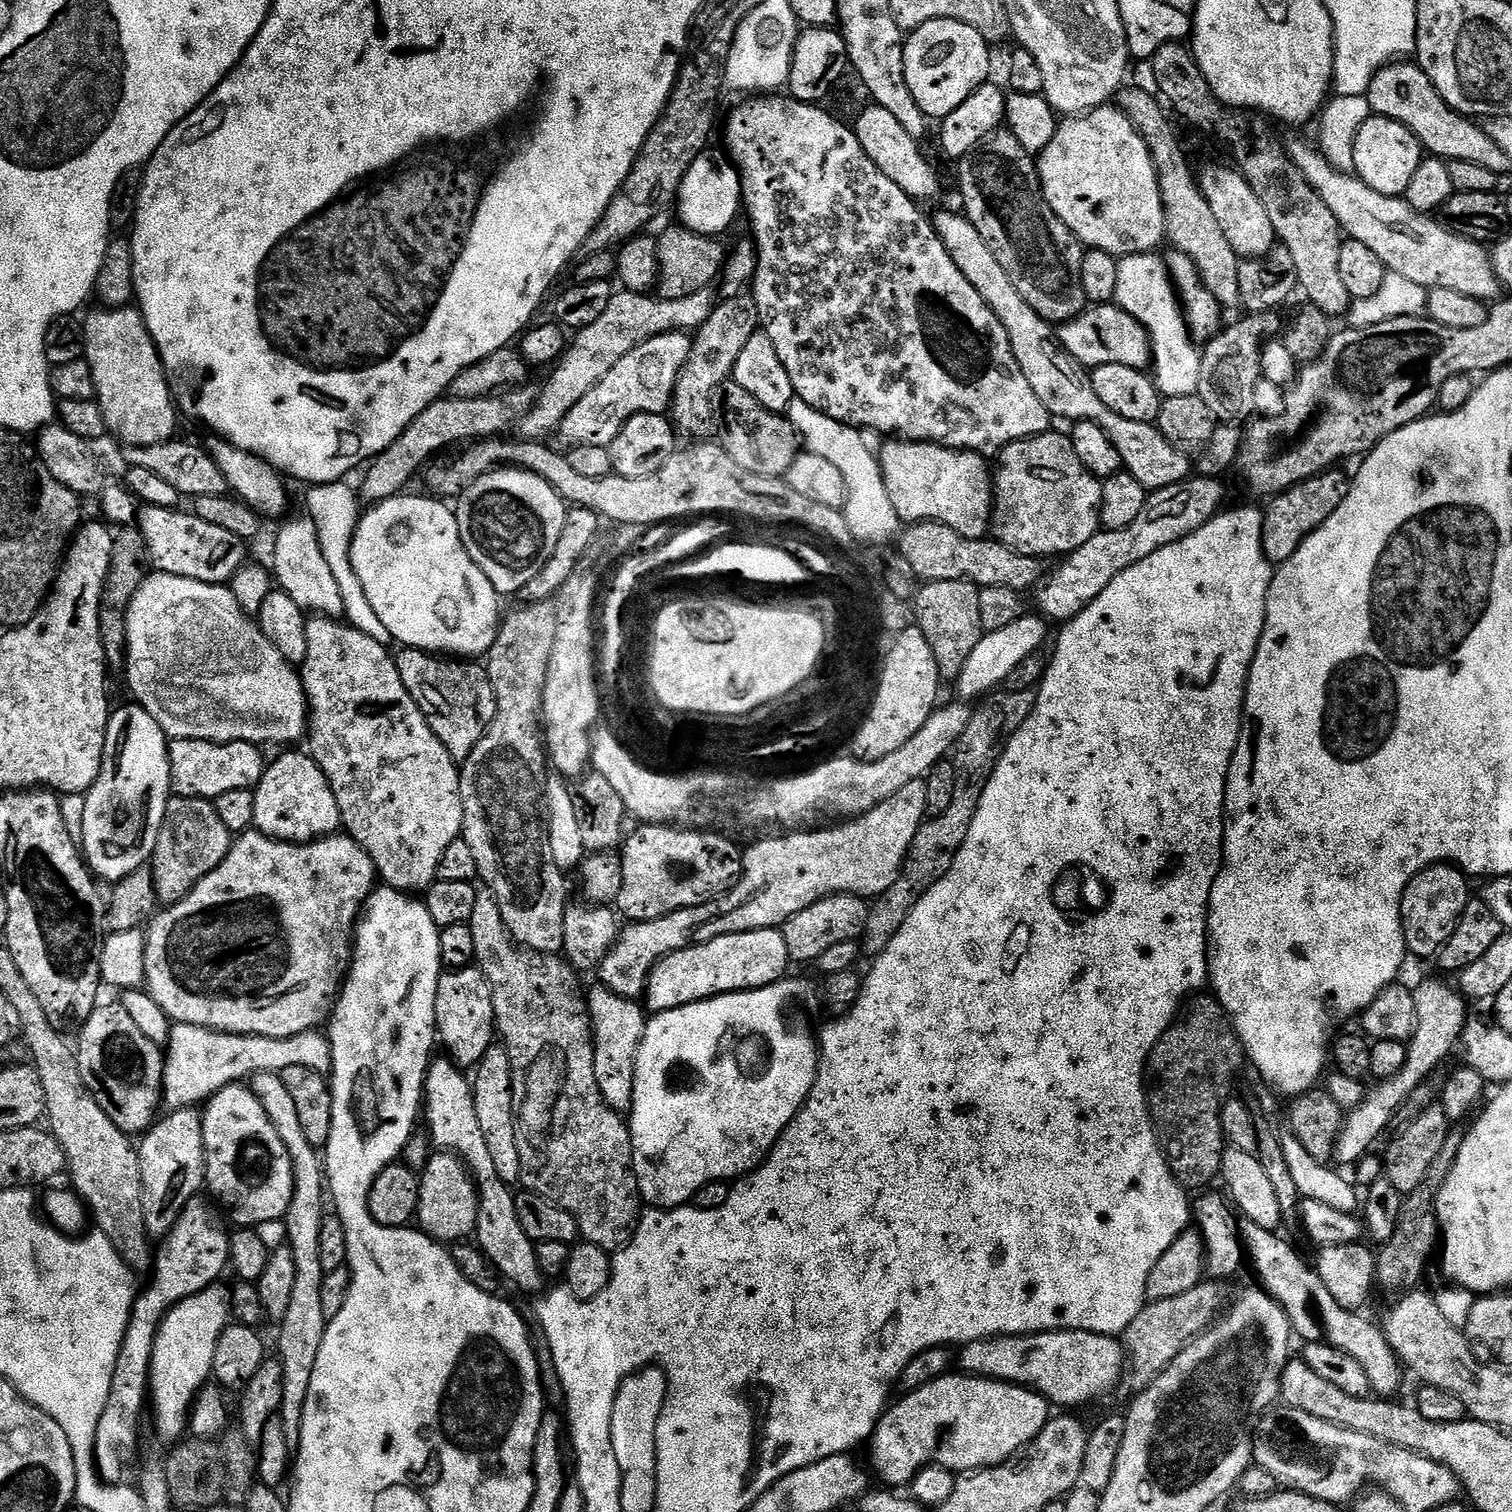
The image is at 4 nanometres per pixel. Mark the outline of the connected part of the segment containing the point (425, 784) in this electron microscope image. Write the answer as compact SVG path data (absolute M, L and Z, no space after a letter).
M313 615L306 626L306 658L299 665L298 675L304 684L305 698L310 713L310 727L306 733L306 744L310 749L310 755L314 762L326 774L326 782L330 782L330 790L334 790L334 799L338 801L340 811L340 823L343 831L351 836L352 840L366 852L374 862L377 877L387 887L394 888L405 894L424 894L436 883L440 874L440 863L442 854L446 854L446 846L450 842L461 839L464 830L464 819L462 818L462 794L460 793L460 768L457 761L442 746L438 734L430 730L422 710L414 702L410 690L402 682L402 674L398 674L398 666L393 653L385 645L374 642L370 634L362 634L351 623L340 624L339 619L331 616Z

